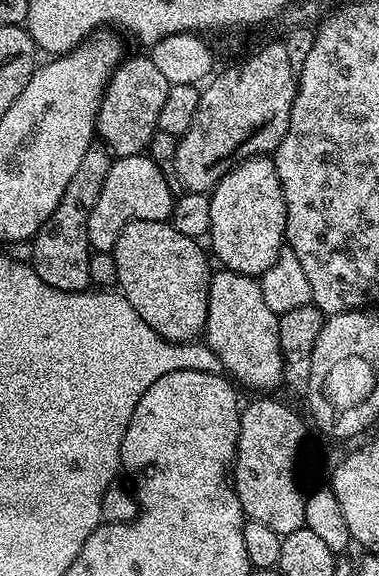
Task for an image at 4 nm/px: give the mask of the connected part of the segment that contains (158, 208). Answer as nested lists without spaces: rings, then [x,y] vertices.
[[[136,153],[130,157],[116,158],[103,179],[103,191],[91,207],[91,219],[87,219],[87,239],[90,250],[108,253],[119,239],[119,231],[132,221],[169,221],[173,215],[175,192],[169,186],[170,178],[148,155]]]

